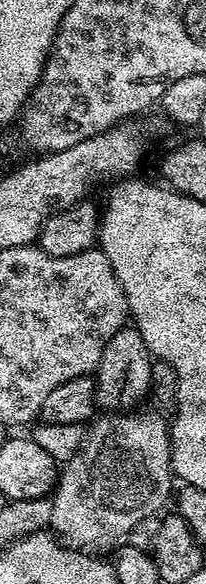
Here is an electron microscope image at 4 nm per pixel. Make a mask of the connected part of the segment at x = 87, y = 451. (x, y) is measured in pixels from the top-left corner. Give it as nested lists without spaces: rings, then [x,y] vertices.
[[[144,410],[104,413],[104,416],[101,414],[93,418],[87,424],[78,453],[74,453],[74,457],[63,464],[51,496],[50,527],[65,544],[88,553],[104,553],[107,547],[115,548],[121,541],[127,540],[130,529],[134,529],[142,517],[150,517],[165,510],[164,502],[167,499],[169,502],[174,491],[170,423],[159,410]]]

